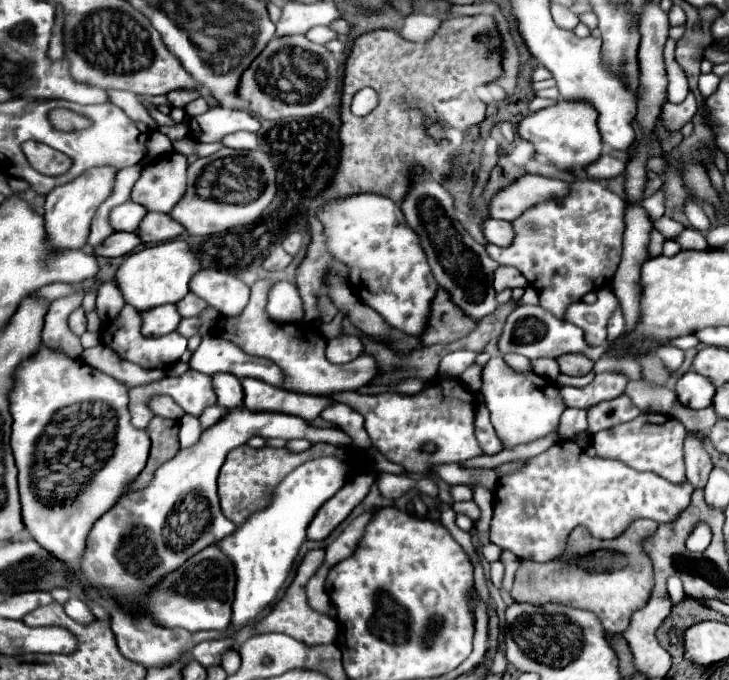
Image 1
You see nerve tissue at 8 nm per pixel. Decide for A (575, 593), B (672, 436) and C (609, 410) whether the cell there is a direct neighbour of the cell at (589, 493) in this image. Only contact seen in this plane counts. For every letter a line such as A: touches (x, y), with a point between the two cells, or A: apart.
A: touches (630, 525)
B: touches (640, 471)
C: apart

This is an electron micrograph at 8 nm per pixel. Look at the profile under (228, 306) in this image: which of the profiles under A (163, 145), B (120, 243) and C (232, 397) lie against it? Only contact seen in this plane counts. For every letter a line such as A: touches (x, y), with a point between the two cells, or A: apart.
A: apart
B: apart
C: apart

